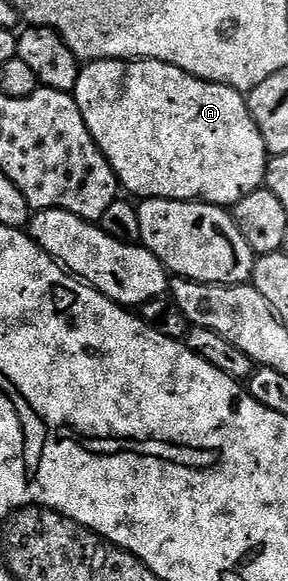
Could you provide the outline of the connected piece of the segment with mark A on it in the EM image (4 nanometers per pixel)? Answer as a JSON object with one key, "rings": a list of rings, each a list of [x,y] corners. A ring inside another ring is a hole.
{"rings":[[[88,61],[78,70],[78,79],[73,92],[76,103],[80,107],[80,115],[84,115],[84,123],[92,135],[92,139],[100,147],[100,151],[108,159],[108,163],[118,176],[119,186],[126,189],[138,199],[168,199],[169,201],[201,201],[207,205],[221,205],[233,207],[244,195],[263,188],[266,180],[266,163],[268,154],[264,147],[264,139],[256,127],[256,123],[250,114],[250,108],[246,106],[246,97],[238,90],[227,85],[217,85],[204,79],[196,79],[180,67],[172,67],[168,63],[159,61]]]}

